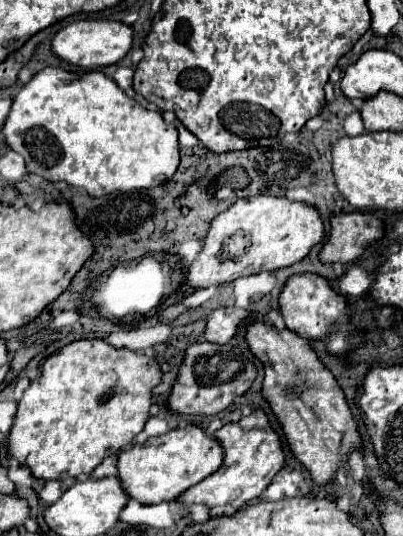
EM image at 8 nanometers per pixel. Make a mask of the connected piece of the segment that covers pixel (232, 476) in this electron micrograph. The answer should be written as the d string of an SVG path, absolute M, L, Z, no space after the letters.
M253 410L247 418L225 424L213 436L223 448L223 466L219 466L215 474L207 476L207 480L191 486L191 490L185 490L177 498L177 502L205 504L207 508L231 504L235 510L239 510L245 506L245 502L259 498L261 492L271 484L275 474L285 466L285 454L281 448L281 440L271 428L263 410Z

